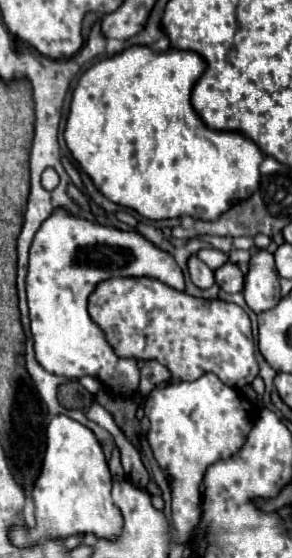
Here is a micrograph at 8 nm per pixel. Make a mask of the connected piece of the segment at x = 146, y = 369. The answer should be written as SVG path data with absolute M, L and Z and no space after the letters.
M146 361L142 363L140 369L140 385L138 385L138 395L144 397L148 395L156 385L166 383L170 379L170 373L166 367L162 367L158 361Z

